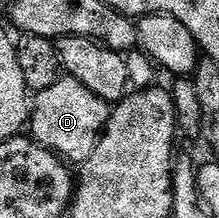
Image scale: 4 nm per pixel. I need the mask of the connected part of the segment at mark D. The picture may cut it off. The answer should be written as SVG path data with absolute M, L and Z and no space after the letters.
M62 77L50 89L35 92L30 103L30 135L36 142L72 165L84 163L94 153L108 123L110 104L82 85L82 81Z

